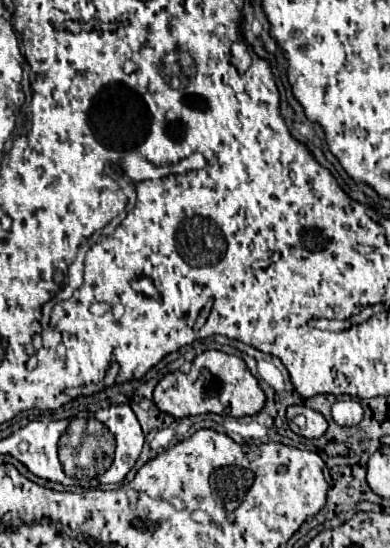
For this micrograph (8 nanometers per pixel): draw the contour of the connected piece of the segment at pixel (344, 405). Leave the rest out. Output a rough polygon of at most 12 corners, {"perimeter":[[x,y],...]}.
{"perimeter":[[336,401],[332,417],[338,425],[360,423],[360,403]]}

